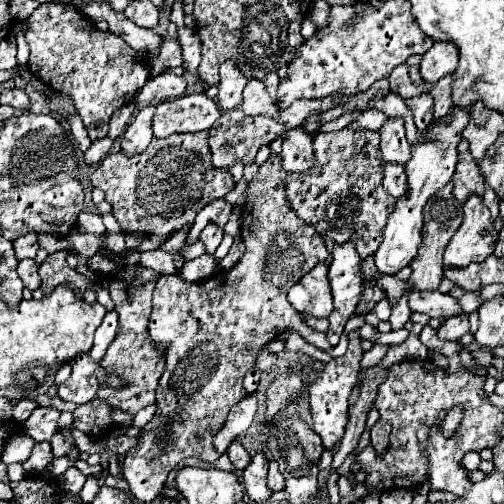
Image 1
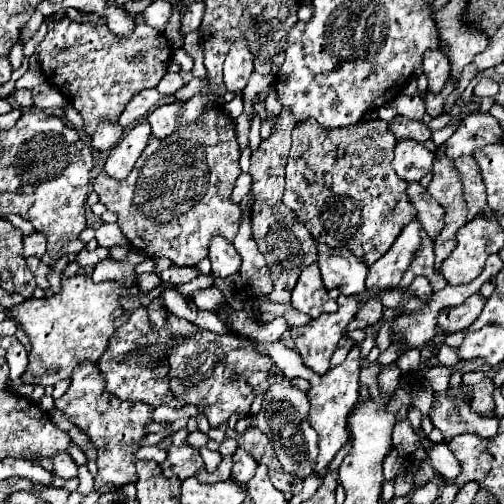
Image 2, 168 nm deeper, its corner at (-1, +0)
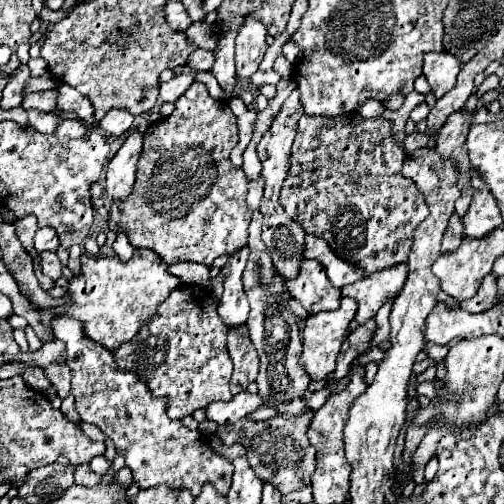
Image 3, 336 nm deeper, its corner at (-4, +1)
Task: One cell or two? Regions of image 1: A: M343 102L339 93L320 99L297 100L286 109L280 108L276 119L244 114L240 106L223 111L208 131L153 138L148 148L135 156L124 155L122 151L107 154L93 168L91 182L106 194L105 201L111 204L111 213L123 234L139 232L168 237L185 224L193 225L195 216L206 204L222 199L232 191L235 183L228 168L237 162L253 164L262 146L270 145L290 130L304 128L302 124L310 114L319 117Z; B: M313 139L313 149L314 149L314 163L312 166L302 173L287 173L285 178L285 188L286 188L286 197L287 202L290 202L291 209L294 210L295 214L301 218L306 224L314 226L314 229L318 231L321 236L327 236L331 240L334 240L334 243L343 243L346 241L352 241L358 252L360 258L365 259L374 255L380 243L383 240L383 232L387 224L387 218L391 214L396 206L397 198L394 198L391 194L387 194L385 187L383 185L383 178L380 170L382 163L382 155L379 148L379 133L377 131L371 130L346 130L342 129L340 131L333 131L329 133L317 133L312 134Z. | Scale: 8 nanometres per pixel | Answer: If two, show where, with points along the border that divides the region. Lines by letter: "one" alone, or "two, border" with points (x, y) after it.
A: two, border (208, 131), (207, 145), (209, 147), (210, 160), (214, 165), (227, 169)
B: one

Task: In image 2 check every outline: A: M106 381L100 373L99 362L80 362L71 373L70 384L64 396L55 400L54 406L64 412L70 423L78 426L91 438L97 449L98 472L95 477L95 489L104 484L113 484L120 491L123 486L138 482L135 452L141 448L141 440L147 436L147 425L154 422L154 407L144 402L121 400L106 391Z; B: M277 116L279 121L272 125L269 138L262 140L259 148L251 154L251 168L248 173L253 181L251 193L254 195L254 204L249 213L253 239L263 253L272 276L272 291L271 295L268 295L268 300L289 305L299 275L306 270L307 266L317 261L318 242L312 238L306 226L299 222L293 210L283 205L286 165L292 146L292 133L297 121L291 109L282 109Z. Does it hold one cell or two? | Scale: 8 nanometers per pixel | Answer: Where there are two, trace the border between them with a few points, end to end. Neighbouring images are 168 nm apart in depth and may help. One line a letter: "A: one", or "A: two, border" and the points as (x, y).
A: one
B: one

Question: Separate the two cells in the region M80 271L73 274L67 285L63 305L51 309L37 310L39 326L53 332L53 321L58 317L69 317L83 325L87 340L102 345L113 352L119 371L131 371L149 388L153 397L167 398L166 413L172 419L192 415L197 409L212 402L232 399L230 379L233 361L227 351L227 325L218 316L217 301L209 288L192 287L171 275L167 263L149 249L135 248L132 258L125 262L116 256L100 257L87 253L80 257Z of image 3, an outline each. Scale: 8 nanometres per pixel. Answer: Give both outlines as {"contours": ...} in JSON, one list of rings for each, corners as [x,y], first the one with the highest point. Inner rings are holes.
{"contours":[[[[135,248],[132,258],[125,262],[116,256],[100,257],[87,253],[82,254],[80,262],[80,271],[73,274],[67,285],[67,293],[63,296],[65,303],[51,309],[37,310],[39,326],[52,333],[53,321],[58,317],[78,320],[83,325],[87,340],[102,345],[110,352],[133,339],[141,325],[154,315],[158,305],[182,284],[178,277],[169,273],[167,263],[149,249]]],[[[182,283],[158,305],[154,315],[141,325],[133,339],[125,341],[113,352],[119,371],[136,374],[147,385],[153,397],[167,398],[166,413],[172,419],[182,420],[212,402],[232,399],[229,383],[233,361],[227,351],[228,328],[222,317],[218,316],[217,304],[208,287],[192,287]]]]}

